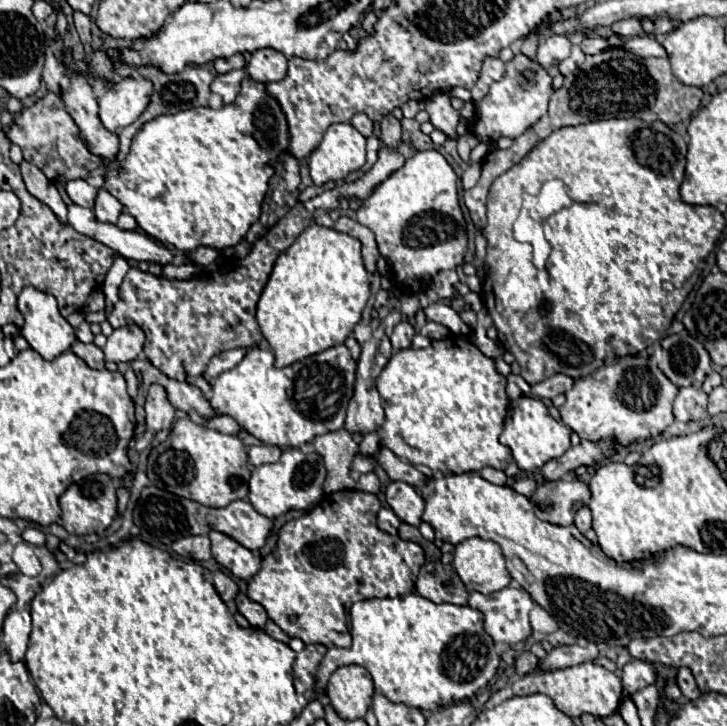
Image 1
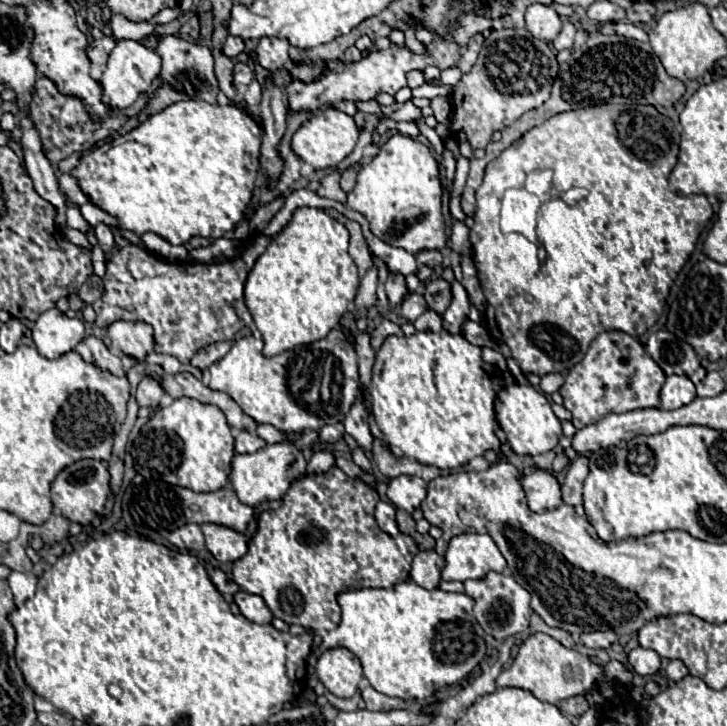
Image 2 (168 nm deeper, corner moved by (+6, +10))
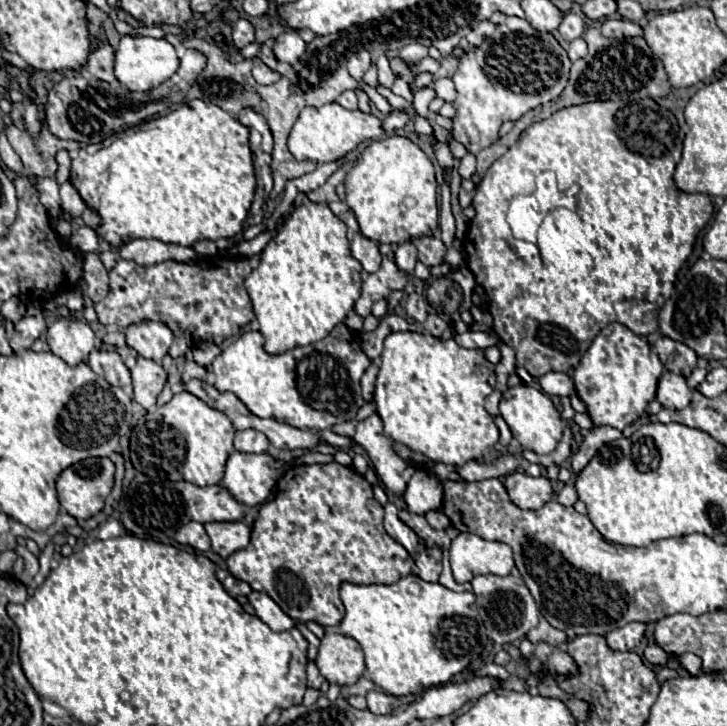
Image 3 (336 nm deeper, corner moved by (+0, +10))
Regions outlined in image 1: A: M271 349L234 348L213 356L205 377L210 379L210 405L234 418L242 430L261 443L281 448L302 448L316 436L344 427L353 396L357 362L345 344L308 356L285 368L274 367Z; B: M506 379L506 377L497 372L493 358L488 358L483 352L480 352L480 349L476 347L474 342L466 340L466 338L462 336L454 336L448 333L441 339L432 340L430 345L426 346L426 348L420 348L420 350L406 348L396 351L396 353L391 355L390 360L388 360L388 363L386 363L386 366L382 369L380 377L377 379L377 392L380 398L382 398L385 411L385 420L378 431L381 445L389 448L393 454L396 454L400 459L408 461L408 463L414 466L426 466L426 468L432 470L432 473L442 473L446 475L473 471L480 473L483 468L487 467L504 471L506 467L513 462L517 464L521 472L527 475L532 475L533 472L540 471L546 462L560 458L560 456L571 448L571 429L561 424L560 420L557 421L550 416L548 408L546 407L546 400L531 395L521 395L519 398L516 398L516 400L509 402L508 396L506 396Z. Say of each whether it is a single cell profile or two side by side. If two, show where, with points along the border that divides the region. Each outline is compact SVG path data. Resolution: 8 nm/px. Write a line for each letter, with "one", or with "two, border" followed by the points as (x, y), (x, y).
A: two, border (247, 349), (237, 364), (210, 379)
B: two, border (510, 402), (503, 419), (503, 428), (498, 438), (509, 449), (515, 461)

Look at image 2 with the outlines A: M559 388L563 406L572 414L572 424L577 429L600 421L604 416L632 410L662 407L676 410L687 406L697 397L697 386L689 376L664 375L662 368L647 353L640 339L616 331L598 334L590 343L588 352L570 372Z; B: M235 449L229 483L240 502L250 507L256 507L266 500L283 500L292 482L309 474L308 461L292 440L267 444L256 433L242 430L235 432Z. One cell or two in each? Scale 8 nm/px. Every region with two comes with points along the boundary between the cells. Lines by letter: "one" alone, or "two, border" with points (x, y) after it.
A: two, border (667, 376), (659, 392), (660, 406)
B: two, border (267, 445), (252, 453), (236, 453)

